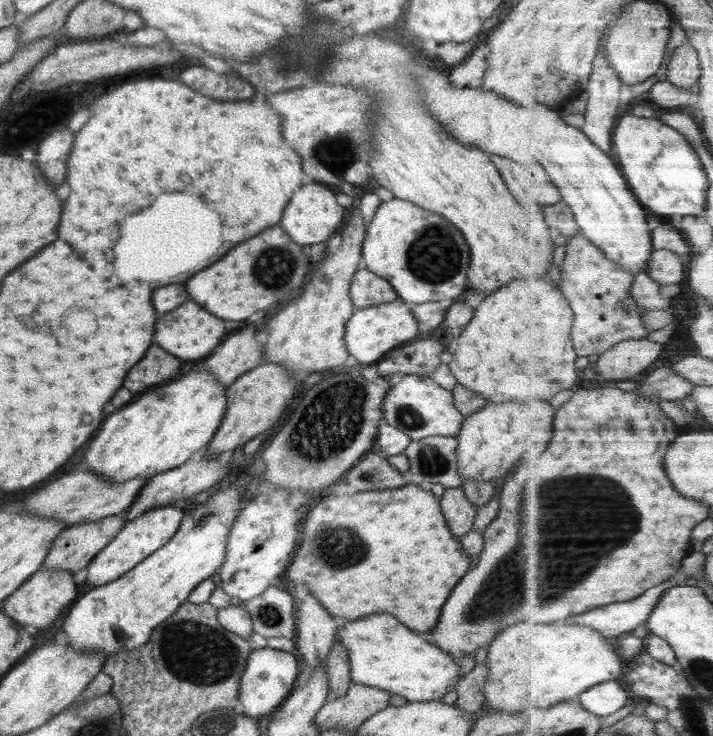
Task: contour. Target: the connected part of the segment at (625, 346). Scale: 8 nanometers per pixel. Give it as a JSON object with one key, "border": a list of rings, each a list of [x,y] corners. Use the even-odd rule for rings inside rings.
{"border":[[[648,338],[632,339],[617,344],[598,360],[596,372],[607,381],[634,380],[650,368],[664,352],[664,344]]]}

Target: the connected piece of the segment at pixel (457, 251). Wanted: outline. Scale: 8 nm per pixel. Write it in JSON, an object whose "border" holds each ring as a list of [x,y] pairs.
{"border":[[[407,200],[381,201],[361,248],[370,272],[387,280],[396,295],[411,306],[447,298],[455,301],[467,292],[470,254],[464,236],[439,214],[430,214]]]}

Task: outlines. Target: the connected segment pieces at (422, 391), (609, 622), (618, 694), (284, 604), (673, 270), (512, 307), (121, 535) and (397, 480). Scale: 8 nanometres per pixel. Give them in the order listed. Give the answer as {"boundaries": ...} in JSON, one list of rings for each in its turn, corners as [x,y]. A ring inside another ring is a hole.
{"boundaries":[[[[403,375],[396,378],[388,389],[381,408],[389,425],[416,441],[427,436],[456,437],[464,420],[453,403],[451,391],[436,384],[429,375]]],[[[680,578],[667,580],[644,595],[630,600],[600,607],[584,614],[577,615],[569,622],[576,625],[590,626],[612,639],[622,632],[636,630],[644,623],[649,623],[654,609],[668,590],[682,584]]],[[[614,679],[597,684],[581,695],[581,703],[594,714],[601,717],[610,716],[620,712],[632,694],[622,680]]],[[[268,586],[262,594],[243,602],[252,619],[254,632],[264,638],[295,639],[296,606],[292,595],[281,586]]],[[[658,250],[652,255],[650,276],[662,284],[678,284],[686,276],[686,265],[682,257],[671,250]]],[[[550,278],[544,280],[514,280],[510,282],[506,288],[498,288],[492,296],[488,296],[482,306],[478,306],[478,310],[474,312],[474,318],[468,322],[459,338],[448,344],[448,352],[452,354],[454,363],[450,365],[451,373],[457,382],[465,386],[472,392],[479,392],[488,402],[524,402],[524,400],[552,400],[560,395],[564,390],[570,390],[576,386],[578,382],[578,360],[579,353],[575,347],[575,341],[572,340],[573,328],[575,327],[576,313],[575,309],[570,306],[571,301],[562,294],[562,290],[558,290],[554,286],[554,282]]],[[[165,505],[146,511],[134,520],[126,521],[120,532],[110,540],[110,544],[88,564],[88,582],[94,587],[99,587],[119,579],[125,572],[166,545],[178,531],[184,516],[182,509],[175,508],[173,505]]],[[[366,452],[347,470],[345,483],[352,488],[351,491],[366,492],[402,488],[408,484],[408,479],[387,459],[374,452]]]]}

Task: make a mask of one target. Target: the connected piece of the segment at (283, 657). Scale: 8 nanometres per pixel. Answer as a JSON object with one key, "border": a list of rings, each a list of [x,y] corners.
{"border":[[[255,648],[250,651],[246,668],[240,679],[238,702],[246,716],[261,717],[283,704],[285,698],[296,688],[298,660],[293,654],[275,648]]]}

